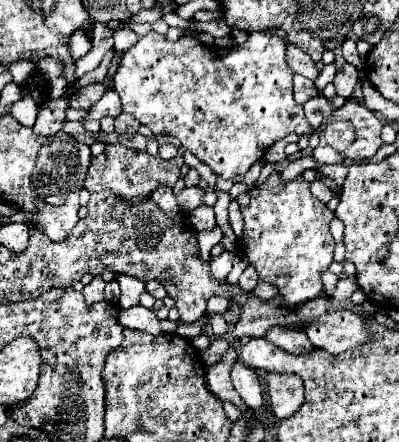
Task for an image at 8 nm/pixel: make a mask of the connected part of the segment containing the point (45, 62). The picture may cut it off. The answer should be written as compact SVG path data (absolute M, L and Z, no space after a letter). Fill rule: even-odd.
M43 58L37 62L37 72L43 72L43 76L47 76L47 80L53 80L53 78L61 76L63 66L55 58Z

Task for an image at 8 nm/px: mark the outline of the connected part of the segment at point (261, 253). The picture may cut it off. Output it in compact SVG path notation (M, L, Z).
M275 172L261 188L253 188L249 196L249 206L241 208L245 232L239 246L259 272L259 280L275 284L279 294L291 306L319 296L323 290L321 272L333 262L333 236L329 232L329 222L335 214L323 202L313 198L309 182L301 176L283 184Z

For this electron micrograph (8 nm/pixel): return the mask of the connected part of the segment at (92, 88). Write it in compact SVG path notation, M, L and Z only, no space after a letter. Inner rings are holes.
M89 84L89 86L83 86L83 88L79 88L69 100L71 100L71 106L73 108L91 108L103 94L107 92L107 88L105 86L101 86L101 84Z

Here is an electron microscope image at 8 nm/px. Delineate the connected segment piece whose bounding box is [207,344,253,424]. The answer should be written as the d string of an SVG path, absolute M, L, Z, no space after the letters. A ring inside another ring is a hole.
M231 344L231 350L217 364L213 364L213 366L207 368L207 386L209 386L209 390L217 398L231 400L239 408L241 416L249 424L253 424L253 410L241 400L241 396L235 392L235 388L231 384L231 378L229 378L229 372L231 372L231 368L233 368L235 362L237 362L237 348Z

